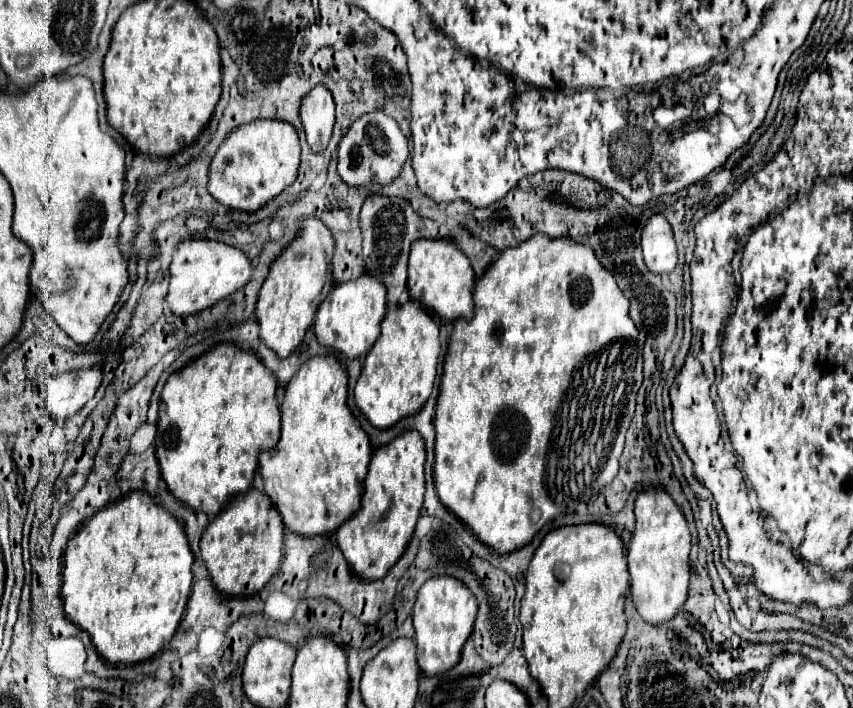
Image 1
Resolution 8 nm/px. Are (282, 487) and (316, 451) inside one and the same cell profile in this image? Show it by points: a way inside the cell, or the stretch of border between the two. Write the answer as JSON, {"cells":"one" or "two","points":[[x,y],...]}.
{"cells":"one","points":[[296,476],[311,462]]}

